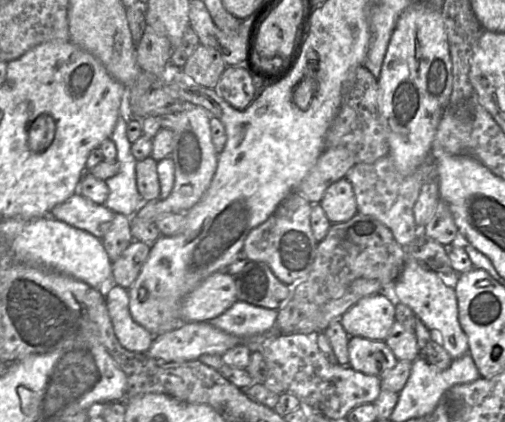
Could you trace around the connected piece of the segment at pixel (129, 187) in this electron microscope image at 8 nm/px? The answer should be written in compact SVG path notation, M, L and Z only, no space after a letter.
M123 105L123 109L120 112L120 116L118 117L116 125L111 134L111 140L115 144L117 150L116 161L119 164L119 171L113 177L105 180L105 183L109 189L109 195L103 205L114 213L121 213L131 217L136 213L144 200L139 195L137 189L135 173L137 160L131 152L131 143L129 142L126 134L127 122L129 120L130 118L126 116Z

